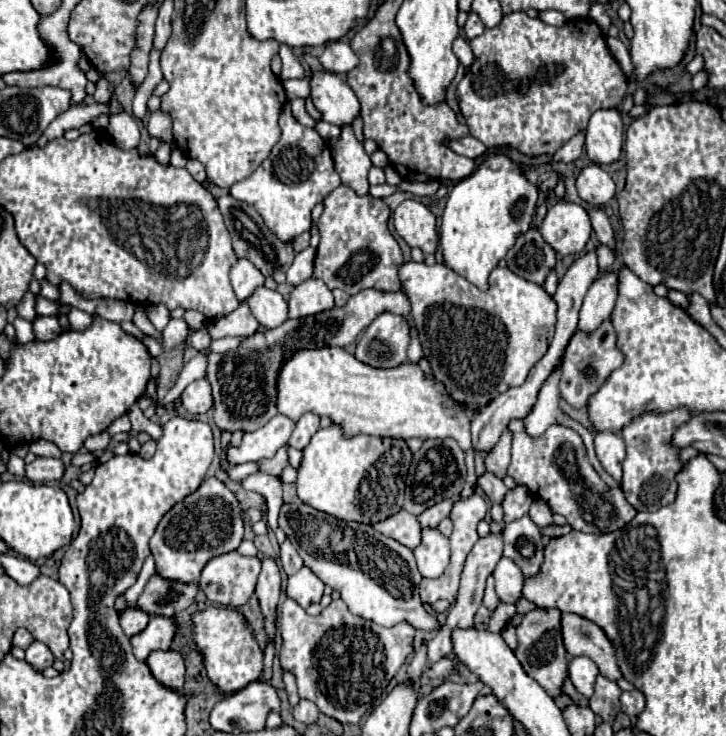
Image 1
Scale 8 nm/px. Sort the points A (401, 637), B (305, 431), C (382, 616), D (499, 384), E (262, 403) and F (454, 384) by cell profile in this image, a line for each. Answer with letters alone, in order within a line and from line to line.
A
B
C
D F
E

